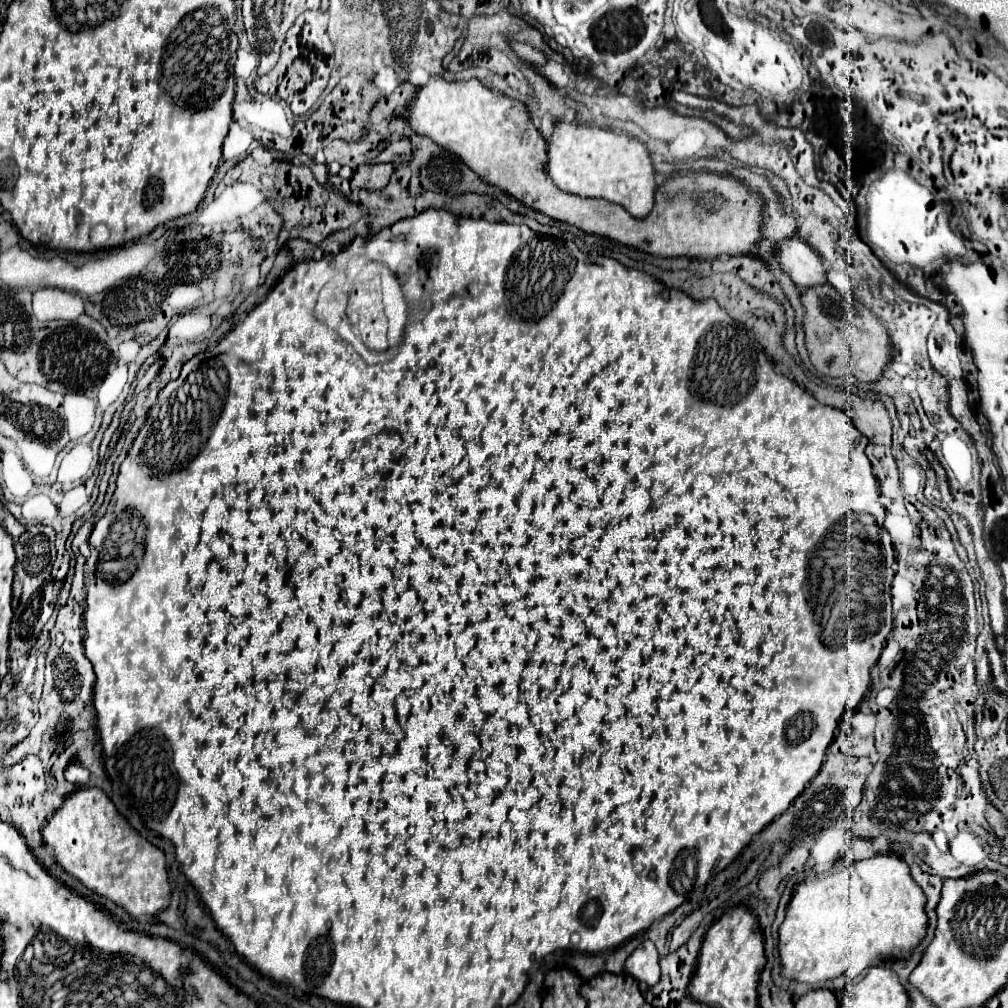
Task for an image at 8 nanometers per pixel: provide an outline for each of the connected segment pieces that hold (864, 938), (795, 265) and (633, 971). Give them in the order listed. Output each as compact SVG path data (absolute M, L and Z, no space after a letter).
M893 853L873 855L863 861L839 861L831 871L809 875L801 881L787 905L787 915L779 927L779 953L783 975L803 983L819 983L841 977L847 969L861 973L873 965L873 959L897 957L905 959L925 937L925 893L913 881L909 865L903 859L893 859Z
M797 237L785 243L779 243L777 259L785 273L793 279L799 289L809 289L815 285L827 283L827 267L823 265L821 257Z
M643 941L625 961L625 973L643 981L647 985L655 985L659 981L659 955L651 941Z

